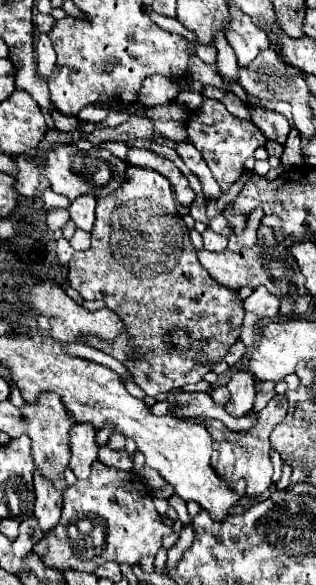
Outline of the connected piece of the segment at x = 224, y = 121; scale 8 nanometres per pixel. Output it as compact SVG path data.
M204 97L202 107L190 111L190 117L186 121L186 131L188 131L188 141L202 153L204 161L208 163L214 179L218 181L224 193L244 173L244 161L252 157L260 145L266 143L264 135L260 135L258 127L252 121L242 121L230 115L222 101L210 97Z

